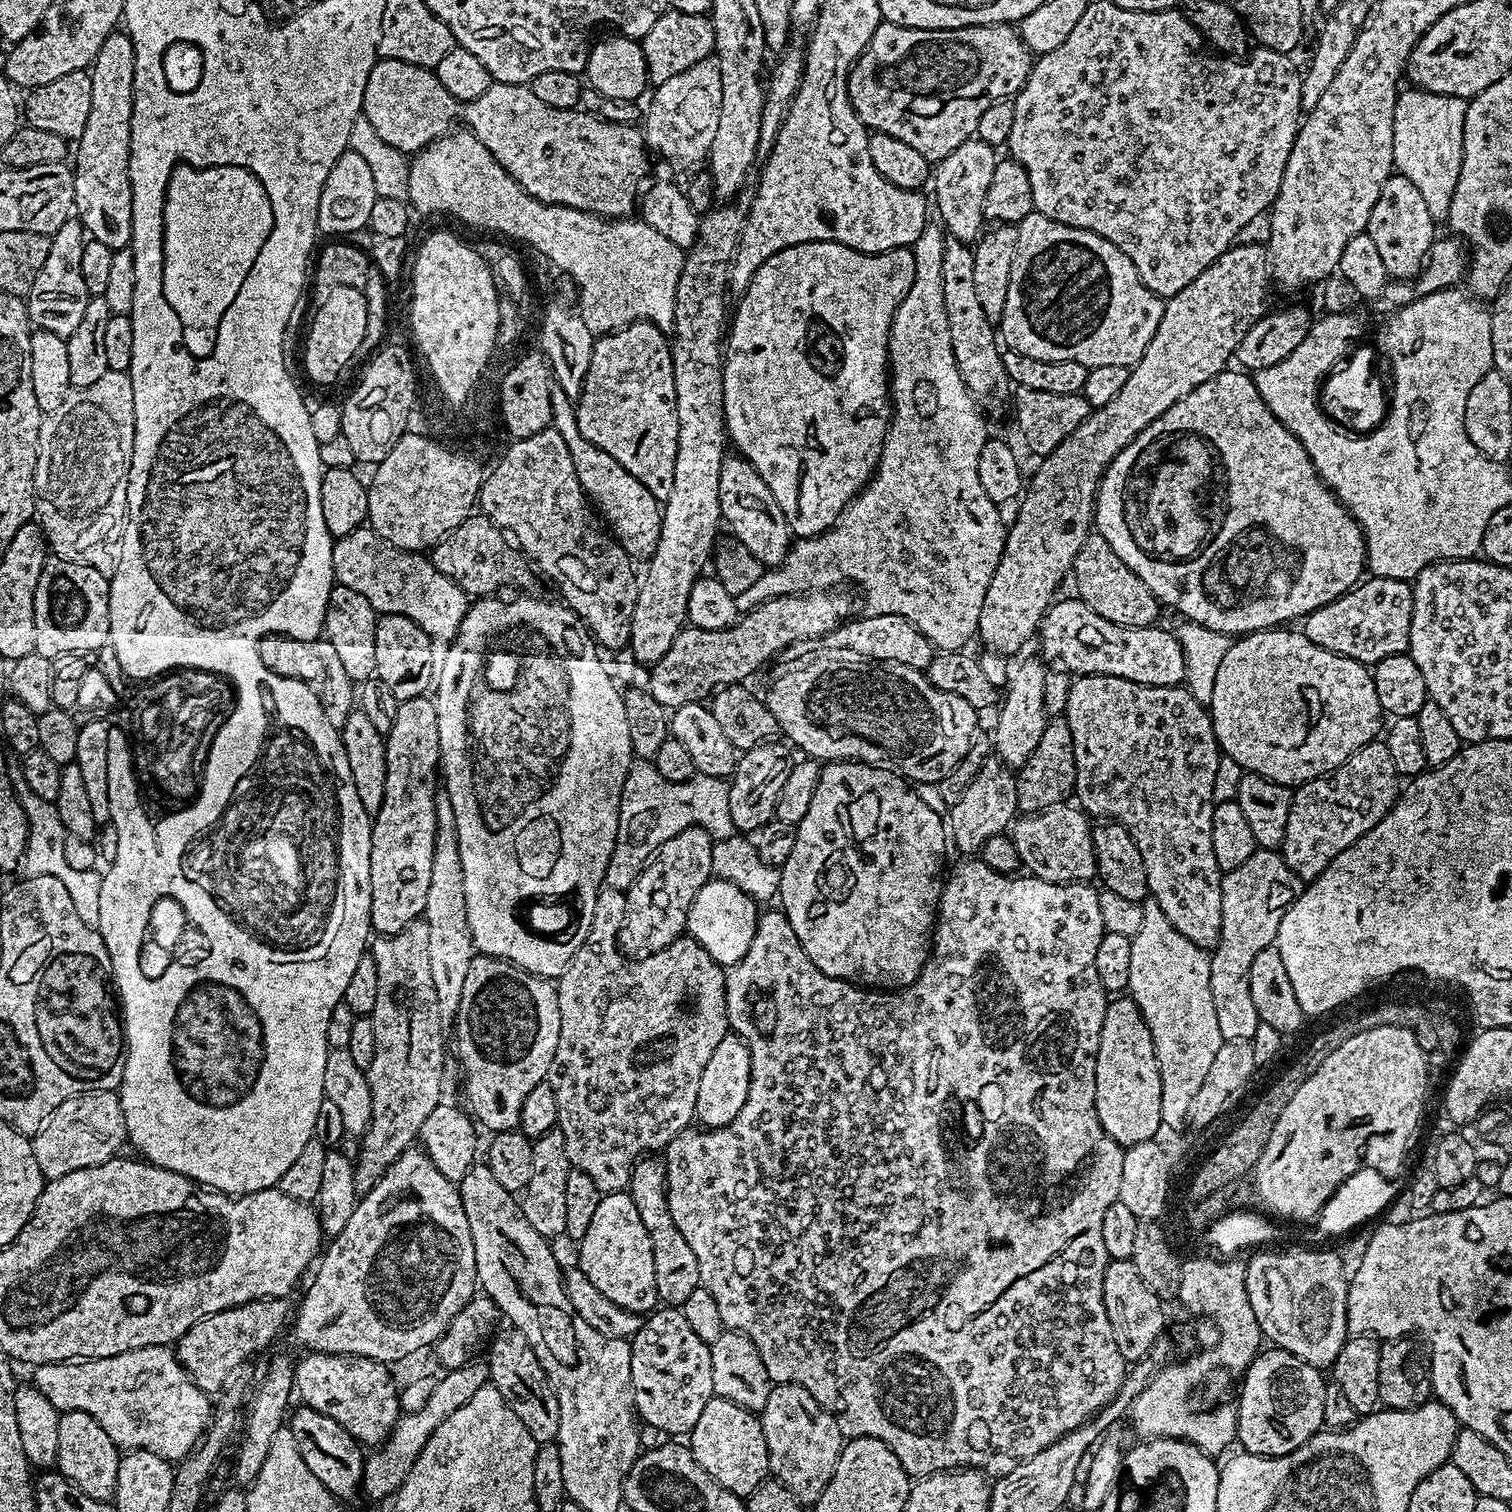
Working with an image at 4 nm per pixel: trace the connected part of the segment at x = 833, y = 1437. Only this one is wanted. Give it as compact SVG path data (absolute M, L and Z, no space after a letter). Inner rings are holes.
M800 1384L775 1385L759 1417L768 1447L768 1466L771 1475L784 1484L786 1490L790 1490L790 1494L794 1494L794 1498L800 1501L801 1505L815 1505L816 1501L822 1498L840 1457L842 1437L836 1419Z

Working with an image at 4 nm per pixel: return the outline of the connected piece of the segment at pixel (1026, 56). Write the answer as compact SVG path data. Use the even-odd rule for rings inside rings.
M882 22L874 30L874 38L866 46L866 50L856 59L856 65L848 75L848 97L864 123L864 127L872 132L885 132L902 142L906 146L914 146L918 154L922 154L929 162L939 162L948 155L953 154L958 146L976 136L978 118L986 114L988 107L996 100L1006 100L1015 97L1020 87L1026 82L1034 63L1033 53L1020 41L1019 31L1011 23L1007 24L971 24L968 28L907 28L904 24L890 24Z

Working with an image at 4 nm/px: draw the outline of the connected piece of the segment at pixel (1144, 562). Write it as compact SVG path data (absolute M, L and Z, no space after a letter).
M1232 371L1219 372L1214 379L1207 380L1205 384L1183 396L1114 457L1112 465L1100 479L1100 489L1096 491L1094 528L1099 536L1106 538L1110 550L1114 550L1114 554L1118 554L1118 558L1122 558L1122 562L1126 562L1126 566L1130 566L1130 570L1134 570L1134 574L1142 578L1144 585L1155 594L1161 605L1168 607L1169 604L1170 607L1177 608L1184 615L1185 621L1206 626L1211 632L1239 638L1250 632L1262 632L1287 625L1284 624L1287 620L1299 621L1352 591L1365 575L1366 553L1360 525L1320 479L1311 458L1300 445L1300 440L1274 418L1274 414L1258 394L1255 379L1247 371Z

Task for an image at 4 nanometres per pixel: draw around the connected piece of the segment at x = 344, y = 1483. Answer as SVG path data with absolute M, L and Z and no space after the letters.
M300 1406L300 1409L293 1411L290 1416L290 1434L294 1442L298 1442L298 1454L302 1454L302 1462L330 1495L341 1502L349 1502L362 1492L364 1482L364 1461L366 1459L361 1445L351 1436L334 1418L322 1414L318 1410L307 1406Z

